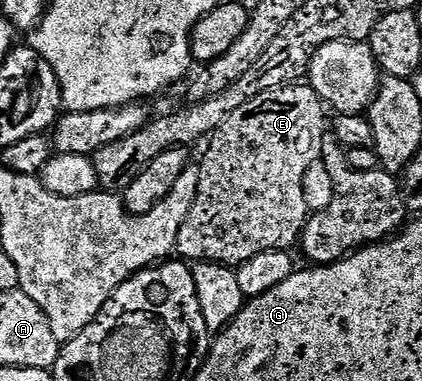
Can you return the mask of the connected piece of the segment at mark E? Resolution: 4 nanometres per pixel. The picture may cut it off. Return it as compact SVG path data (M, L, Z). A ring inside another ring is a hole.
M308 84L278 86L274 90L269 90L248 100L248 104L244 104L244 108L236 108L236 112L232 112L232 116L228 116L228 120L224 120L208 139L210 147L207 148L206 155L202 158L202 166L197 167L199 188L195 194L191 211L188 212L187 218L179 230L177 253L179 250L183 254L179 255L191 263L219 262L225 266L237 268L243 266L248 260L252 260L252 256L260 256L260 252L293 251L293 246L295 249L302 241L302 229L306 227L307 217L311 213L308 204L304 204L304 172L308 172L308 168L312 168L312 164L322 157L322 141L328 132L328 118L326 122L325 113L327 114L327 111L324 109L322 99Z

